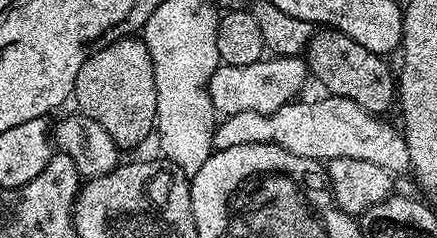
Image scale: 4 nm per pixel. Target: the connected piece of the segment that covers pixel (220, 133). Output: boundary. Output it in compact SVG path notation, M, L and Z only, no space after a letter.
M325 95L319 101L299 103L292 101L269 115L257 111L244 111L226 116L214 128L213 146L216 150L234 148L243 144L267 144L291 152L304 159L328 161L339 157L352 157L379 165L389 174L410 172L410 157L405 138L398 128L393 129L386 120L367 113L347 98Z

